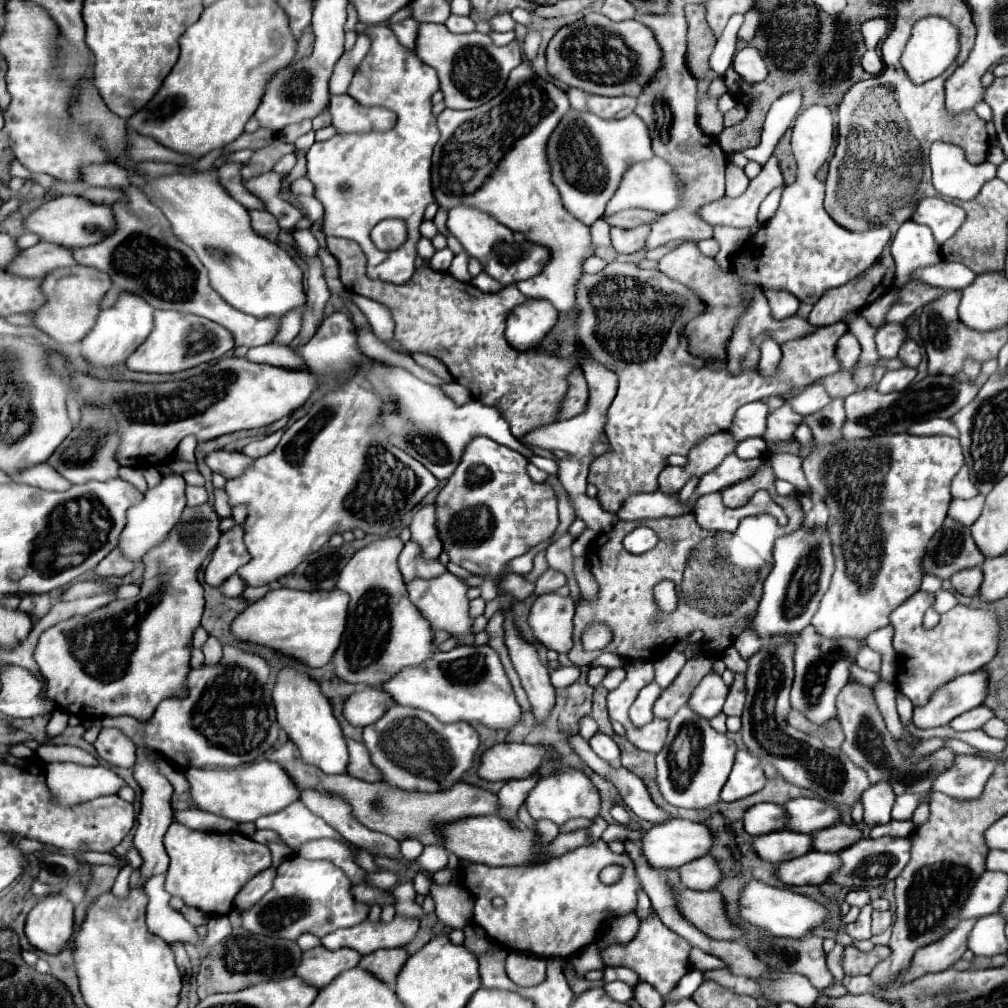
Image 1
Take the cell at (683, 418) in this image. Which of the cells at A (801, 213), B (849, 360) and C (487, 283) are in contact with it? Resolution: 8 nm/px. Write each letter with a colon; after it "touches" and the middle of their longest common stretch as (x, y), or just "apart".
A: touches (692, 353)
B: touches (835, 351)
C: touches (485, 291)

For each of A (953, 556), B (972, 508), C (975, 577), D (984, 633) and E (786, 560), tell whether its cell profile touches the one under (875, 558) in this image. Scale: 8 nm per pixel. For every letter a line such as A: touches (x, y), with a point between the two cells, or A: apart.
A: touches (926, 545)
B: touches (948, 507)
C: apart
D: touches (899, 605)
E: touches (831, 576)

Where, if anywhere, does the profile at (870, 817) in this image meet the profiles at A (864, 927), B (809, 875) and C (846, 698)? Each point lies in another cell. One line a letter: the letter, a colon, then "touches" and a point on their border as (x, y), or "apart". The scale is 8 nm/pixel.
A: apart
B: apart
C: touches (889, 783)

